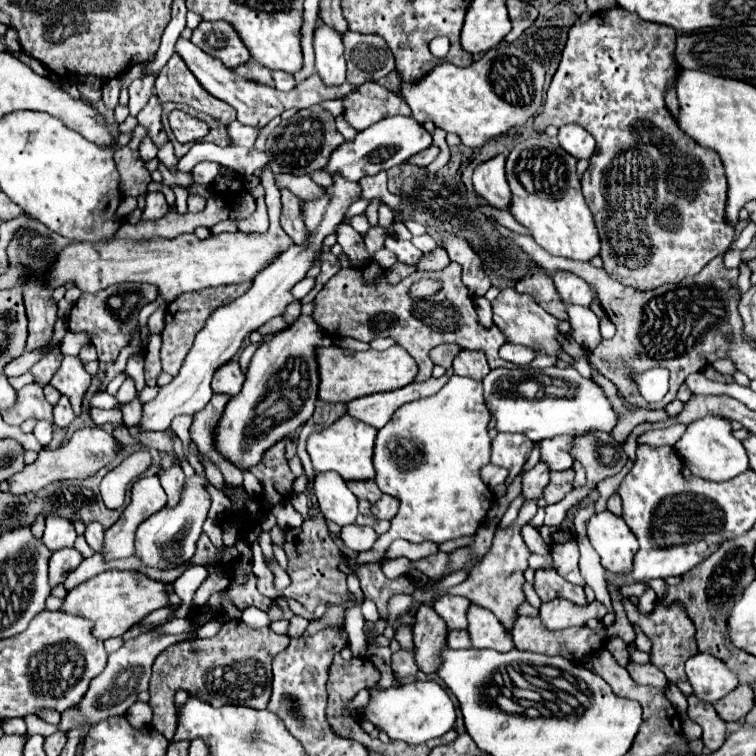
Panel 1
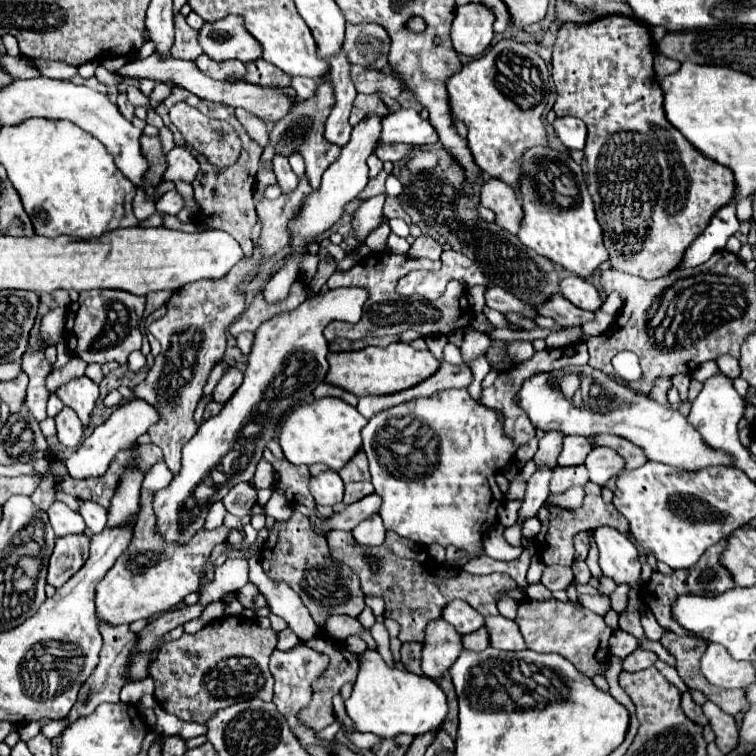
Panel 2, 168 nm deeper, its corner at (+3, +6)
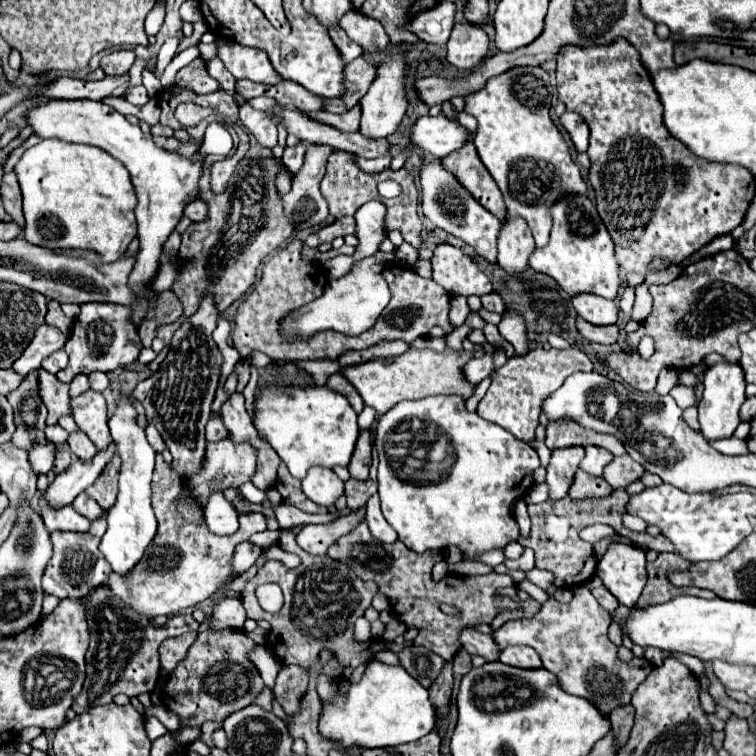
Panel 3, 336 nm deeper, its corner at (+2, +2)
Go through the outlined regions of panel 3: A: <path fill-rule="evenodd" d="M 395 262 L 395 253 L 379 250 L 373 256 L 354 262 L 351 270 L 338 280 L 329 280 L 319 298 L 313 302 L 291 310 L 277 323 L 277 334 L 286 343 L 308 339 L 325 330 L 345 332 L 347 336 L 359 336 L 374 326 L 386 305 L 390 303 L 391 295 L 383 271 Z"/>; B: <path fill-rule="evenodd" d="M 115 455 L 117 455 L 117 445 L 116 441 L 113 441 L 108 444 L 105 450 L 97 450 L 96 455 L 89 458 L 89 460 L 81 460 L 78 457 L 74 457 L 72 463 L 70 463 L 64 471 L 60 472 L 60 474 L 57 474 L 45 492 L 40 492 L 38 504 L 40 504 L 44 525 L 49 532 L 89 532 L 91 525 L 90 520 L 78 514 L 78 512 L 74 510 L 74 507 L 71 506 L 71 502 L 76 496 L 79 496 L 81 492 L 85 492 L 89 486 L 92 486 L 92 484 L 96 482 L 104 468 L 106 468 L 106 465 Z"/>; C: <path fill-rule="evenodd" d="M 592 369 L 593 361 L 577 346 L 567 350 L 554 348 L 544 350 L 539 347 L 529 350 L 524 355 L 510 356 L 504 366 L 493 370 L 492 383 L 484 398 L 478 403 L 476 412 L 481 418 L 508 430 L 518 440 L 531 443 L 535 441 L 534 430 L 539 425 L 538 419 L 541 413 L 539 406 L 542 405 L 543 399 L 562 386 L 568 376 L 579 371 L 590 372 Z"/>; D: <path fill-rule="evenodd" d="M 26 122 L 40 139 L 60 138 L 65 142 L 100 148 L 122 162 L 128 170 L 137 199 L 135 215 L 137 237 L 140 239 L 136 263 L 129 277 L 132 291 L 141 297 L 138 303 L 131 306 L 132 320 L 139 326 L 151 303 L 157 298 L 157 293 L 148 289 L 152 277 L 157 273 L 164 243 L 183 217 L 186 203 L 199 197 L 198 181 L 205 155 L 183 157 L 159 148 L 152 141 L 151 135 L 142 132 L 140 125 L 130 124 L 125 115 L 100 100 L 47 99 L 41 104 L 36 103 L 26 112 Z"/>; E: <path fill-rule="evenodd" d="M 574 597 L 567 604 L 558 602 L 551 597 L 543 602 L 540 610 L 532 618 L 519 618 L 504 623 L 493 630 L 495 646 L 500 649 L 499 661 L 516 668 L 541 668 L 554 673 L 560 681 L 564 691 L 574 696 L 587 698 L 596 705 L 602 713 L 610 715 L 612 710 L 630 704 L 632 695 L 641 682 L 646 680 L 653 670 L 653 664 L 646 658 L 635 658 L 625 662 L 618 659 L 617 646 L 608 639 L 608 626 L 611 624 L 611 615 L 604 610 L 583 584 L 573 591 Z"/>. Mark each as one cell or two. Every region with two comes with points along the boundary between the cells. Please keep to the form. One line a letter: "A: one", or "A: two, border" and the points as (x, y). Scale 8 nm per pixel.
A: one
B: two, border (45, 490), (45, 498), (53, 506), (70, 505)
C: one
D: one
E: two, border (500, 650), (506, 645), (529, 645), (539, 657), (542, 666)

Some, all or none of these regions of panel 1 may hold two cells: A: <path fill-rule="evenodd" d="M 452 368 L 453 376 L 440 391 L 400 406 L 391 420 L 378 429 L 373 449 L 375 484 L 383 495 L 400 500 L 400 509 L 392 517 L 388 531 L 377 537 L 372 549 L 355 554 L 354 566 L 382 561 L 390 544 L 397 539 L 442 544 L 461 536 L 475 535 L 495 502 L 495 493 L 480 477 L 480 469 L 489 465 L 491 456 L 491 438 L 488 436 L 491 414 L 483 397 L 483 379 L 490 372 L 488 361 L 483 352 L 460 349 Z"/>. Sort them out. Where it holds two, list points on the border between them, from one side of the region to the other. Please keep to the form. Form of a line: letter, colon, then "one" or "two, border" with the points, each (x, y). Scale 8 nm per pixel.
A: two, border (454, 374), (465, 375), (482, 381)

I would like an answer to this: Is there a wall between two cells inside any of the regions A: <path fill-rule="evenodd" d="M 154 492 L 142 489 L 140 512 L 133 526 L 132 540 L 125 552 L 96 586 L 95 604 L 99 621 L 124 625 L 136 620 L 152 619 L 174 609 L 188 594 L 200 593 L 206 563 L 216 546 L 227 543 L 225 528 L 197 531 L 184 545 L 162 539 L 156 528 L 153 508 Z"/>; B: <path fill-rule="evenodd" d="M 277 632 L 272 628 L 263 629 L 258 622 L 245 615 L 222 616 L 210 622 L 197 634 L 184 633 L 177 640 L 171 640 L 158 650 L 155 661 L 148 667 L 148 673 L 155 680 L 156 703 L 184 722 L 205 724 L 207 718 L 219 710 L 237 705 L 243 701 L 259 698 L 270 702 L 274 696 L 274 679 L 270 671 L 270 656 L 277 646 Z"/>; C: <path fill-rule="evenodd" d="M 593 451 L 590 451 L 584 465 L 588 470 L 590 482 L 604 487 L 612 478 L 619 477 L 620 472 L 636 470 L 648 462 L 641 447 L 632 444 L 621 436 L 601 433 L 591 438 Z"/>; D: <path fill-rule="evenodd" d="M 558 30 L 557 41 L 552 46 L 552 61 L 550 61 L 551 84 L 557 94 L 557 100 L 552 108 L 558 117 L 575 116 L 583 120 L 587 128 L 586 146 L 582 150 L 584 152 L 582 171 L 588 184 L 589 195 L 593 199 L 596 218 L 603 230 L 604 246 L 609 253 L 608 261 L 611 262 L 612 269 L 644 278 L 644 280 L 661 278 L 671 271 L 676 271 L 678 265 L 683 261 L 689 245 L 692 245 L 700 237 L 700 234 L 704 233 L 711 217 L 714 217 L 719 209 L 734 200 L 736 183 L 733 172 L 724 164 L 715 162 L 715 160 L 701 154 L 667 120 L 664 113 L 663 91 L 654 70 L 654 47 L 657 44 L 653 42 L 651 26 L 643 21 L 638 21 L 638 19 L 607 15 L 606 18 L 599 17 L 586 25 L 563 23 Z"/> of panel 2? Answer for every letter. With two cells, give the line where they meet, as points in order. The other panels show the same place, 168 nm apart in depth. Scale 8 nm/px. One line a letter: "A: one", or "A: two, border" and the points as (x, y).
A: one
B: one
C: two, border (594, 447), (603, 446), (614, 450), (624, 460), (625, 467)
D: one

